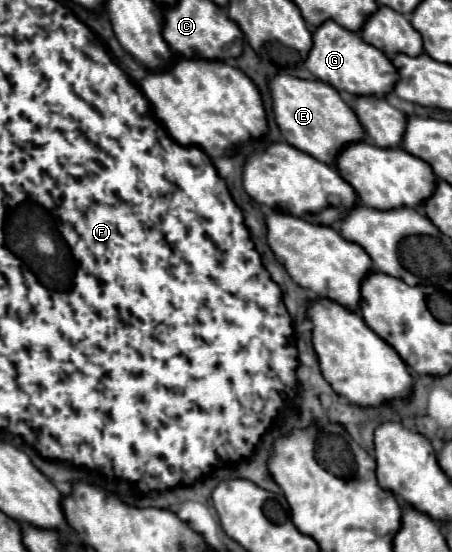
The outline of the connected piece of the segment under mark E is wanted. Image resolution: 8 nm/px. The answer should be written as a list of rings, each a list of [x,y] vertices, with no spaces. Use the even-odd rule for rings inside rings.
[[[282,72],[270,78],[270,90],[274,100],[274,116],[282,136],[288,144],[314,156],[316,160],[334,164],[334,156],[338,156],[338,148],[342,148],[342,144],[366,138],[362,128],[358,128],[358,120],[354,120],[354,112],[350,112],[350,106],[330,84],[320,80],[302,80]]]

